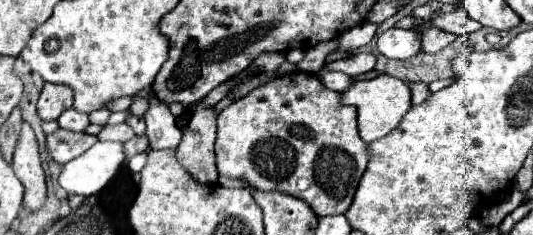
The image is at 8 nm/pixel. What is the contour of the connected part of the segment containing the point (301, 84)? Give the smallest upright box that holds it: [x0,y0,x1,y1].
[216,72,368,216]

